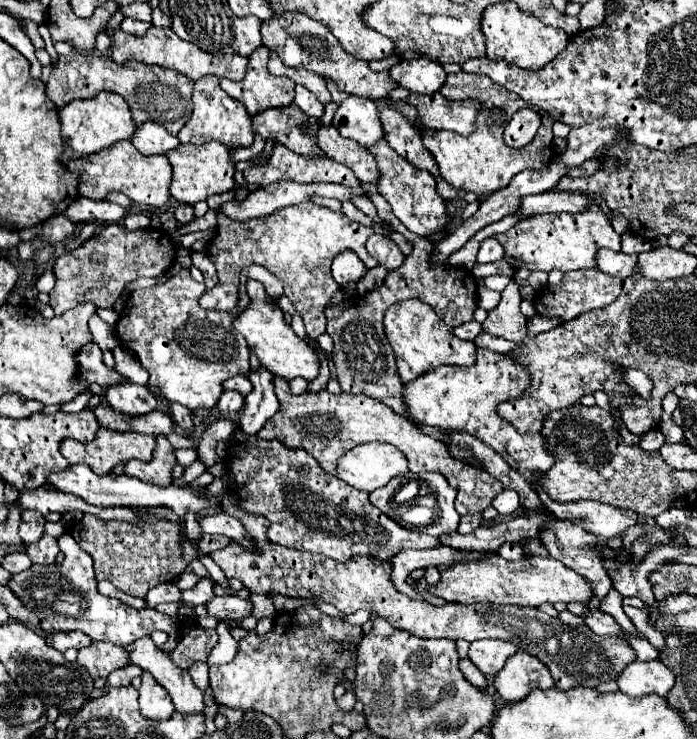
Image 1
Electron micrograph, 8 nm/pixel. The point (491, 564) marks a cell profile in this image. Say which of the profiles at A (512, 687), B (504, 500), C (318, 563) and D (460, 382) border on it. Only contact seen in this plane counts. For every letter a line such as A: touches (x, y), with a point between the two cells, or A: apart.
A: apart
B: apart
C: touches (493, 603)
D: apart

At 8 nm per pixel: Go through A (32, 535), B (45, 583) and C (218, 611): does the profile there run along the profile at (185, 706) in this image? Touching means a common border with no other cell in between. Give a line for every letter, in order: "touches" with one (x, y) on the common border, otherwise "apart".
A: apart
B: touches (137, 639)
C: apart

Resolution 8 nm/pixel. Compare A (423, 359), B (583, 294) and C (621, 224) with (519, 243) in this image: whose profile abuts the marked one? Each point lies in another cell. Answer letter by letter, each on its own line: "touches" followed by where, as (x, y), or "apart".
A: apart
B: touches (580, 269)
C: touches (612, 225)

